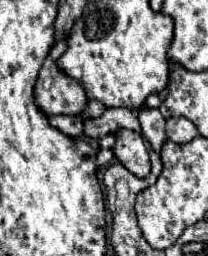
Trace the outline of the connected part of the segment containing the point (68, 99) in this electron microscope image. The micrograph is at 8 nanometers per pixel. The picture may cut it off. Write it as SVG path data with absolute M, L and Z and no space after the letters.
M63 38L51 48L39 72L39 80L35 84L35 106L39 106L39 110L43 110L43 114L47 116L55 114L77 116L87 104L83 86L55 66L65 48L67 48L67 38Z

